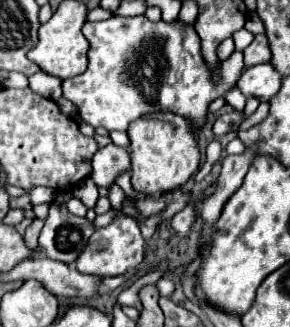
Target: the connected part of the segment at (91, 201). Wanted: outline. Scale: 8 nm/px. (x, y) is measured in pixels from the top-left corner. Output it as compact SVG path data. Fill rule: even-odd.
M92 179L80 181L74 187L74 197L78 197L88 209L94 209L96 207L96 201L98 201L98 187L96 187L96 183Z

